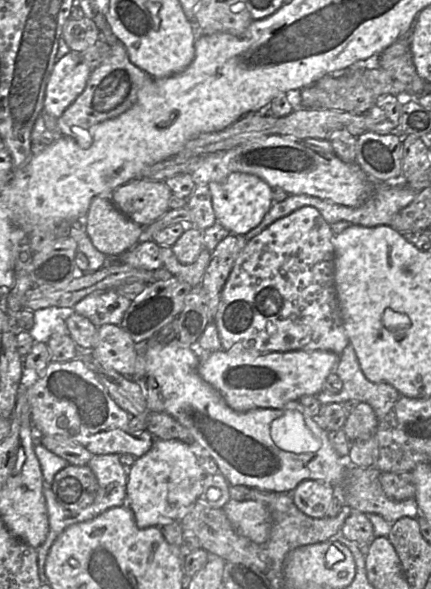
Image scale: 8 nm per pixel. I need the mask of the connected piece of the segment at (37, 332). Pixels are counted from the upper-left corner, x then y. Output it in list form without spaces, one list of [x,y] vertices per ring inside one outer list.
[[[51,306],[33,311],[34,326],[29,331],[35,342],[47,343],[54,333],[68,334],[65,320],[73,308]]]

